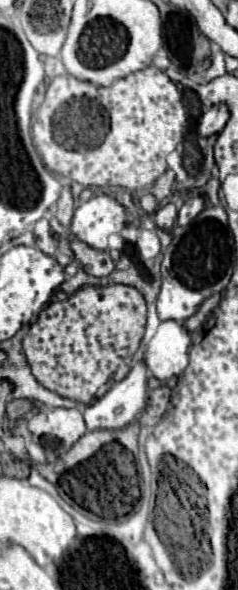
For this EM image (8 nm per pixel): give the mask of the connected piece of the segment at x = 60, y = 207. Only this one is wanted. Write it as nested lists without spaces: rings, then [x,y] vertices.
[[[66,184],[62,190],[62,196],[56,204],[56,218],[60,220],[60,224],[64,228],[70,228],[72,222],[72,214],[74,214],[74,202],[72,202],[72,194],[70,194],[70,186]]]

